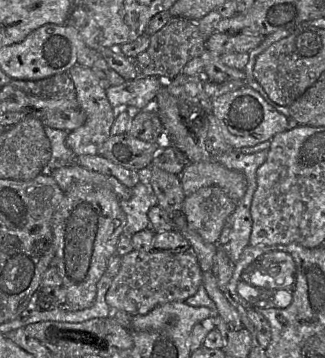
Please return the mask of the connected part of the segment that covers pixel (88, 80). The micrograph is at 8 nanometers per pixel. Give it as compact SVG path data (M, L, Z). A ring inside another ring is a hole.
M75 65L68 71L68 74L75 87L78 109L85 115L85 122L79 128L68 133L66 145L76 157L100 155L101 147L110 137L110 130L115 121L117 110L109 103L106 90L102 87L91 68Z

